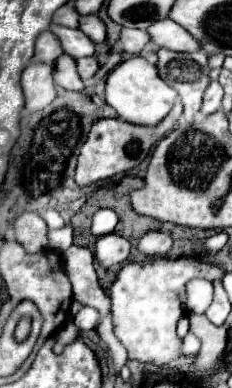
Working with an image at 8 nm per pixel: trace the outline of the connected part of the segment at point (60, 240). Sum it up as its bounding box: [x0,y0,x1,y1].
[48,224,74,254]

